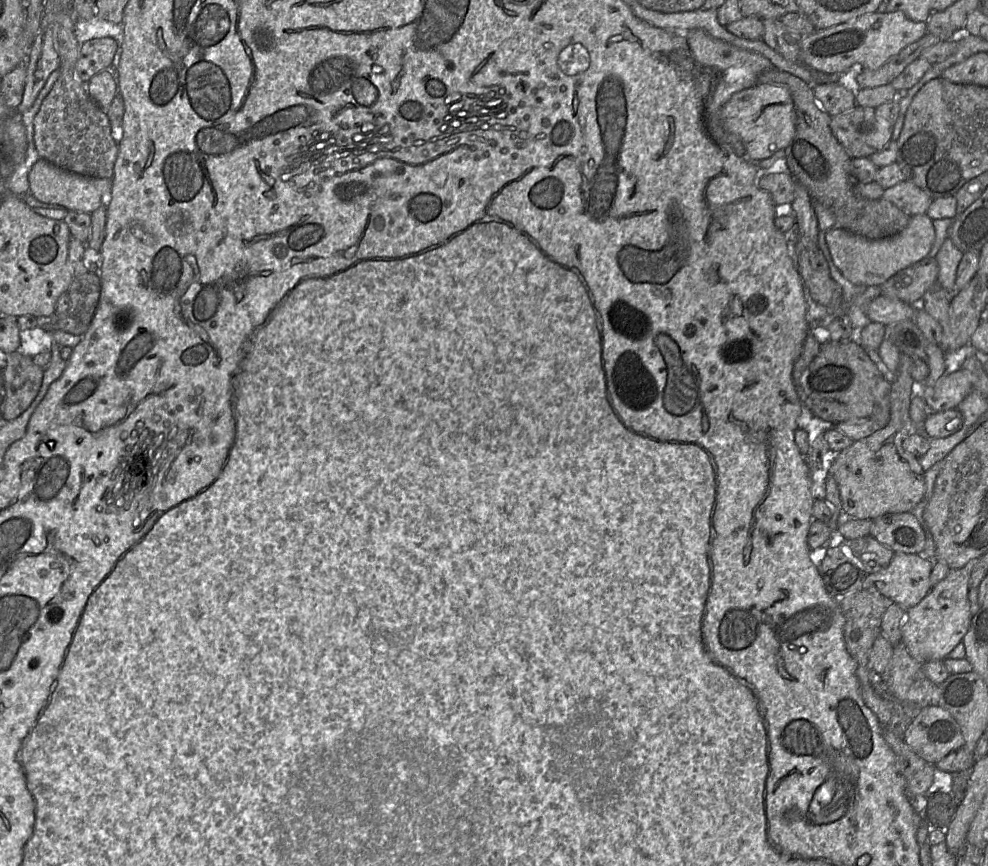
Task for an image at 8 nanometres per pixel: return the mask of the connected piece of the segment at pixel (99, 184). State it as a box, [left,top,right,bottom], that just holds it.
[29,159,112,213]

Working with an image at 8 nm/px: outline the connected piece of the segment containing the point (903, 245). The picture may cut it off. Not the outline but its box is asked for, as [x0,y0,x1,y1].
[825,213,935,285]

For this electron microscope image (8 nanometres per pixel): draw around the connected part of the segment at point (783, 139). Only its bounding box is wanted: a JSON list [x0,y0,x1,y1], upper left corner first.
[722,84,796,162]

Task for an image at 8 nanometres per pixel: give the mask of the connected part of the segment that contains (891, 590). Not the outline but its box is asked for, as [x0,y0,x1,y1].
[865,553,934,610]

